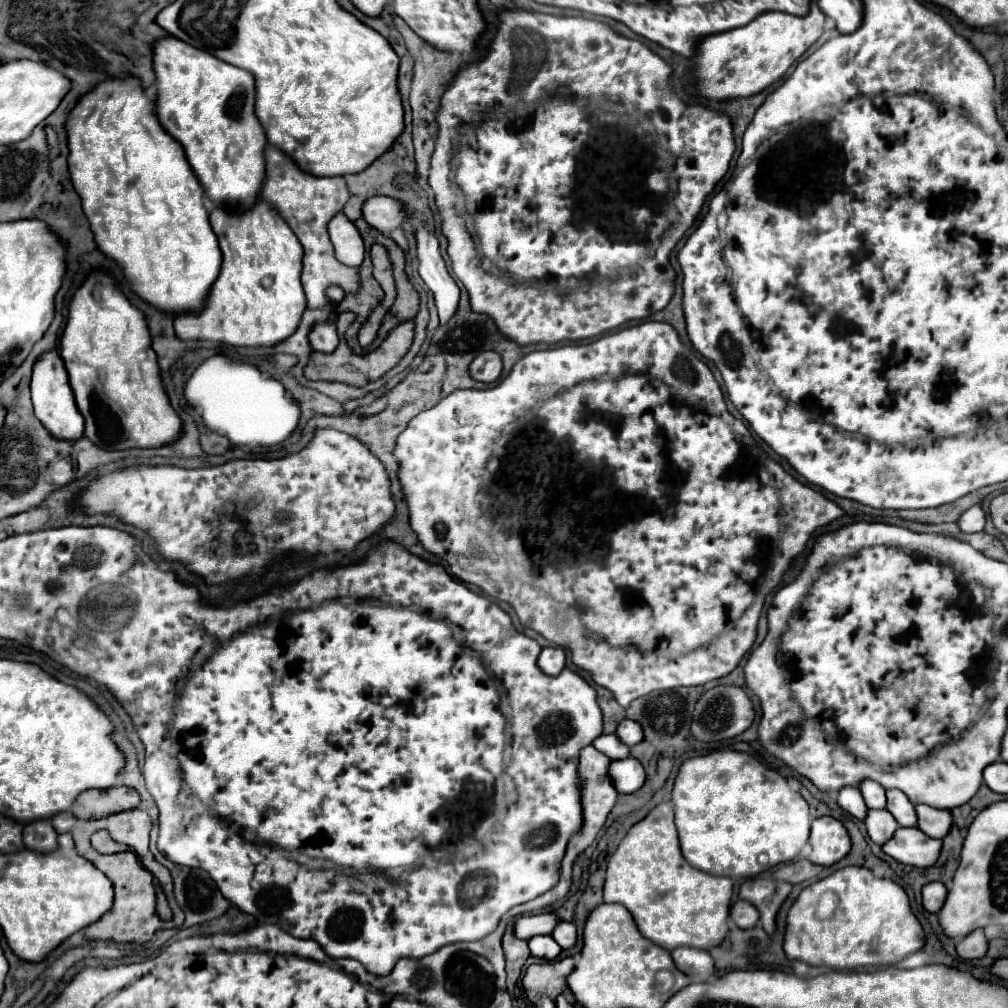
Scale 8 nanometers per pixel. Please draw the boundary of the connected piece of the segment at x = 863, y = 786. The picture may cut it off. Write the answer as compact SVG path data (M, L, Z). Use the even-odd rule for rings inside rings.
M866 779L858 787L862 791L866 807L870 807L870 809L884 809L886 793L884 793L884 787L880 783L874 783L872 779Z

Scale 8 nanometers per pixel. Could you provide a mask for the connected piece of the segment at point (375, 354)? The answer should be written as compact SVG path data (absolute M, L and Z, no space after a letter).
M340 313L336 321L338 321L340 345L338 345L336 351L332 351L332 353L314 351L314 353L310 355L310 361L308 361L308 365L304 367L304 375L306 375L308 379L314 379L314 381L318 381L318 379L322 379L322 381L346 381L348 385L358 385L358 387L362 387L362 385L366 385L366 381L376 381L376 379L382 377L386 371L390 371L390 369L404 357L404 353L410 349L412 339L414 339L414 323L412 323L412 321L402 321L400 325L396 325L396 327L386 335L386 339L380 343L378 349L374 349L374 351L370 351L370 353L366 353L366 355L356 355L356 353L348 347L346 339L344 339L344 313Z

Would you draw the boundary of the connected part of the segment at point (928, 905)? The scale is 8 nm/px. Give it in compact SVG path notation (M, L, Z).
M940 881L928 883L922 887L922 905L928 913L938 913L938 909L942 909L944 899L946 899L946 887Z

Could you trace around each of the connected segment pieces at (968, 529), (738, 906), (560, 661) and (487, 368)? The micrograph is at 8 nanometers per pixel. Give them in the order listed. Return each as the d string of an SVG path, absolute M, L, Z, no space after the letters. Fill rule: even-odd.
M980 505L970 507L958 519L958 527L962 533L978 533L984 529L984 523L986 523L986 517L984 517L984 511L980 509Z
M738 899L732 909L730 909L730 919L740 927L740 929L752 929L758 923L758 909L754 909L754 905L750 905L748 901Z
M546 647L538 657L538 667L546 675L558 675L564 669L564 663L566 663L566 655L560 647Z
M482 351L470 363L468 373L474 381L494 383L502 373L502 359L494 351Z

